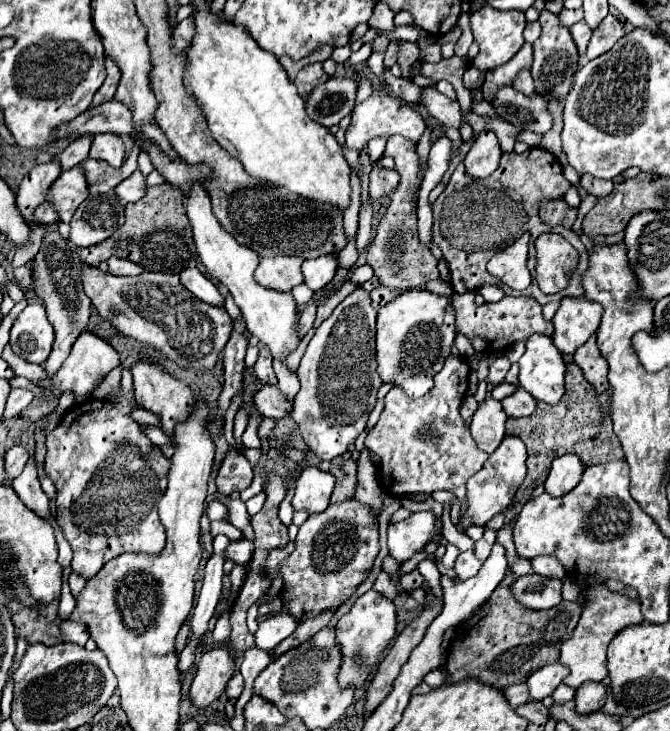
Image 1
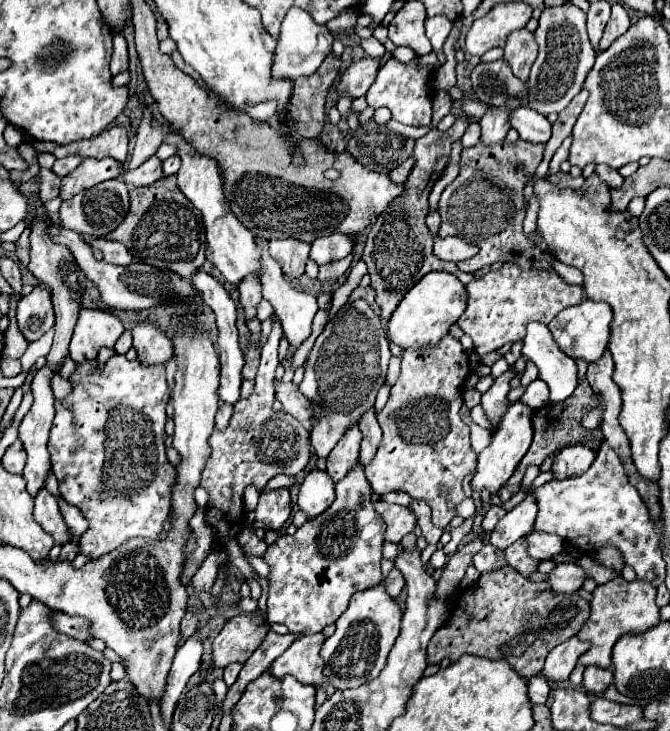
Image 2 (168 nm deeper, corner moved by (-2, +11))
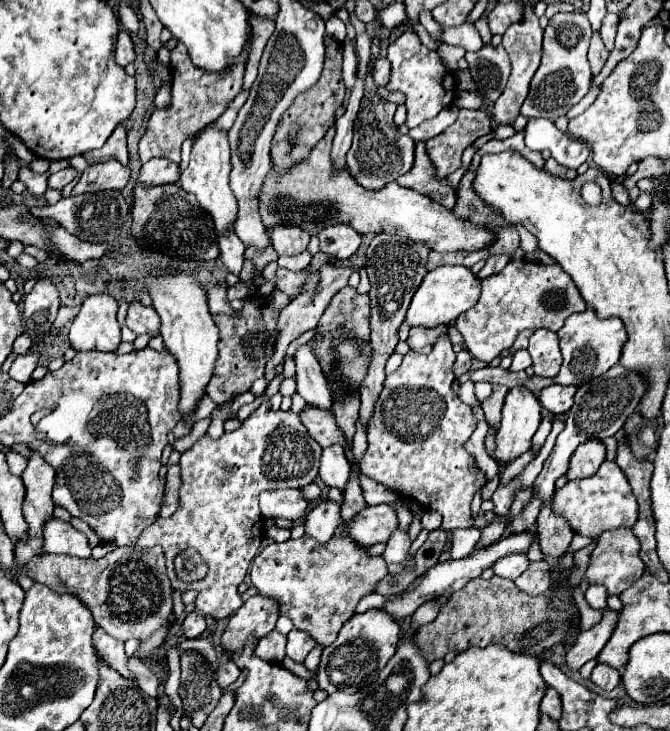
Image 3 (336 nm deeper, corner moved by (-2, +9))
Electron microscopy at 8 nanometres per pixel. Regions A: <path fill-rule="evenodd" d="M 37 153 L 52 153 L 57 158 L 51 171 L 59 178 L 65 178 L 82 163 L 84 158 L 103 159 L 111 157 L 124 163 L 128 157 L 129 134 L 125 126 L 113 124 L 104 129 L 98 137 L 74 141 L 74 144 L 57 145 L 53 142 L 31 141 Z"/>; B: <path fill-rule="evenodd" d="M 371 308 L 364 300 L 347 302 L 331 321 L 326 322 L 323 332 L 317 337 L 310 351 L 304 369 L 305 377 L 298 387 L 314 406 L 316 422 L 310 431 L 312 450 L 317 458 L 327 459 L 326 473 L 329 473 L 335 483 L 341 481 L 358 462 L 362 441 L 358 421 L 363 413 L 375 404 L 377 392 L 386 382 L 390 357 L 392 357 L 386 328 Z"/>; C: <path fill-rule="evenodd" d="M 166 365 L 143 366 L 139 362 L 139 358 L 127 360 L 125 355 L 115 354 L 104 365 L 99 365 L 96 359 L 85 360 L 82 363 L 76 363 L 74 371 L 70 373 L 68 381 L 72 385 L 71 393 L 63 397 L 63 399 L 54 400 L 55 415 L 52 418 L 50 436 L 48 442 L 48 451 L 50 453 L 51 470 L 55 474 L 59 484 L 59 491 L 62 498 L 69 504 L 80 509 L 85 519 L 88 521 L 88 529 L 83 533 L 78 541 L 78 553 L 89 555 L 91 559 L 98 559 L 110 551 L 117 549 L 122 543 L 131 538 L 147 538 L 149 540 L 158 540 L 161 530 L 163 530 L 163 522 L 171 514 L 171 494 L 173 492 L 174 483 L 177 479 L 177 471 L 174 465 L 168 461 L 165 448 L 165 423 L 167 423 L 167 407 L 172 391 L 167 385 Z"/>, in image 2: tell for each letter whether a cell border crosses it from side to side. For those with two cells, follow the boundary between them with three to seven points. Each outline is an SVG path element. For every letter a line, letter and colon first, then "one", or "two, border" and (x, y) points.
A: two, border (57, 158), (73, 153), (83, 158)
B: two, border (357, 424), (352, 423), (344, 431), (326, 457)
C: one

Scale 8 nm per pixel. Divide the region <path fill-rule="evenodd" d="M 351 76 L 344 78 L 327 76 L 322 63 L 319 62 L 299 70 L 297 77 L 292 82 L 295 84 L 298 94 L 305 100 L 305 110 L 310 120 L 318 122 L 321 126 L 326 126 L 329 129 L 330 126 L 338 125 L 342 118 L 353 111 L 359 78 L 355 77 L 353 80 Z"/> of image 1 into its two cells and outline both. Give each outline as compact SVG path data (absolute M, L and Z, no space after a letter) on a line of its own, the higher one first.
M317 62L299 70L297 77L292 82L295 84L298 94L305 100L314 86L326 82L329 78L330 76L327 76L323 70L322 63Z
M351 76L330 77L326 82L313 87L304 101L310 120L329 129L353 111L359 78L353 80Z

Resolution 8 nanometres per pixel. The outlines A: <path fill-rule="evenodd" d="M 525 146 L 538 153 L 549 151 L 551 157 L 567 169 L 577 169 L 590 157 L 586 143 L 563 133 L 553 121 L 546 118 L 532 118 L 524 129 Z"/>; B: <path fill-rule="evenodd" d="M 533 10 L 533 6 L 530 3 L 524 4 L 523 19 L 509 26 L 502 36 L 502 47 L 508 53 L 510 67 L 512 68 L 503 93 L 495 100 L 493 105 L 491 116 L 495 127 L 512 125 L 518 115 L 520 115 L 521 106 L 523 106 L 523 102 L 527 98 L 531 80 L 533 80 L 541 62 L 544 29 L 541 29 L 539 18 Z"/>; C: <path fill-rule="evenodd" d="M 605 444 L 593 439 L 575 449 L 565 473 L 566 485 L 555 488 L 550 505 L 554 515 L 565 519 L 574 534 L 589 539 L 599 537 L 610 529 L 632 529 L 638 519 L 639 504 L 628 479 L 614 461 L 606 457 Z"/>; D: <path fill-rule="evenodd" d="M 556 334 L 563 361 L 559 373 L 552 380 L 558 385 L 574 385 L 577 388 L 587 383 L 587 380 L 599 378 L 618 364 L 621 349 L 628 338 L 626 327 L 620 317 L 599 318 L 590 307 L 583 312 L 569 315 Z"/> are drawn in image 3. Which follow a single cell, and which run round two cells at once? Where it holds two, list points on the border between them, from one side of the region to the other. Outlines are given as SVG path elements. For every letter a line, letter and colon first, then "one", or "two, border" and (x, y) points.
A: one
B: one
C: two, border (606, 458), (590, 476), (569, 480)
D: one

